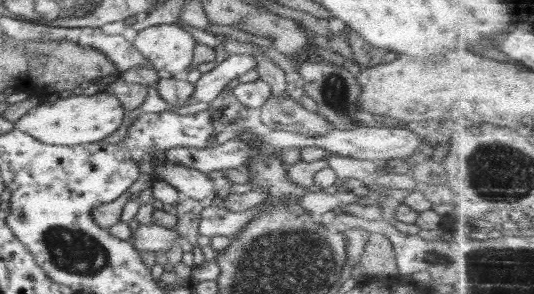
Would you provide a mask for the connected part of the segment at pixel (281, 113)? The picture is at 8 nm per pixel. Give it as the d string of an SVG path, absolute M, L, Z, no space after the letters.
M274 94L262 104L260 108L260 119L262 123L271 130L286 130L295 134L304 134L305 136L323 136L327 130L334 130L328 121L324 121L317 112L309 111L304 108L300 102L296 102L291 96L284 98L274 98Z

